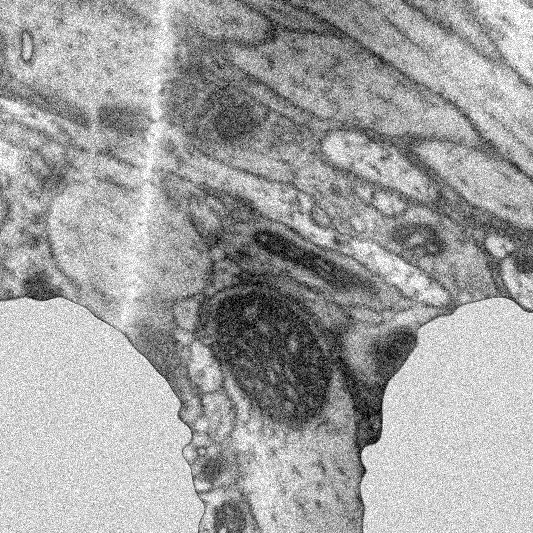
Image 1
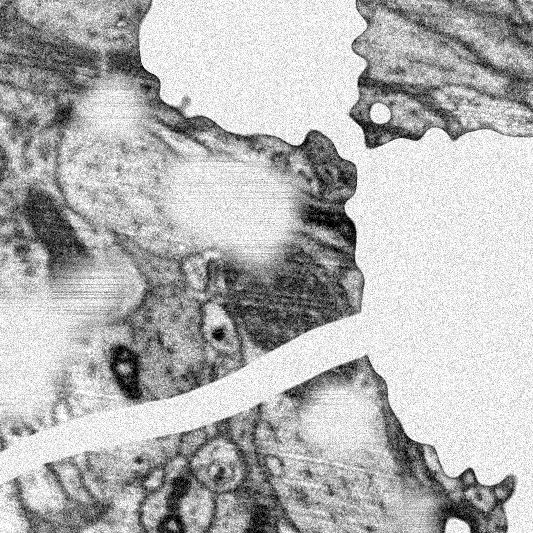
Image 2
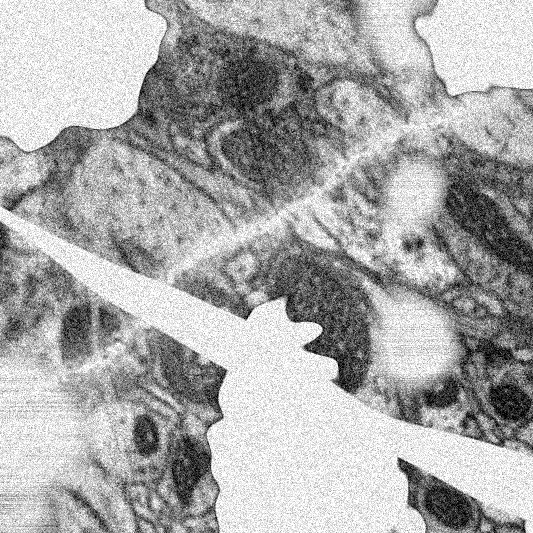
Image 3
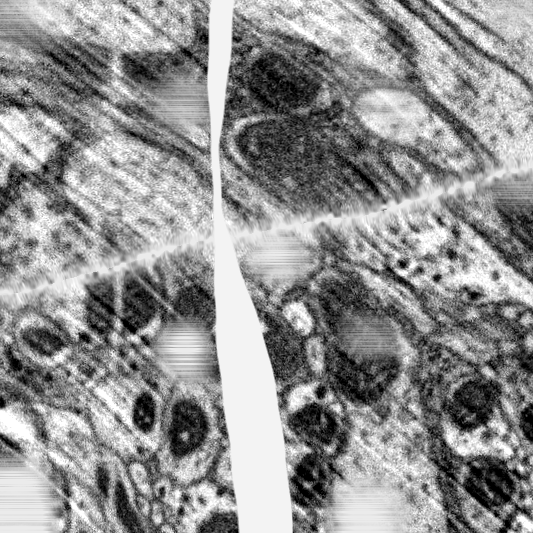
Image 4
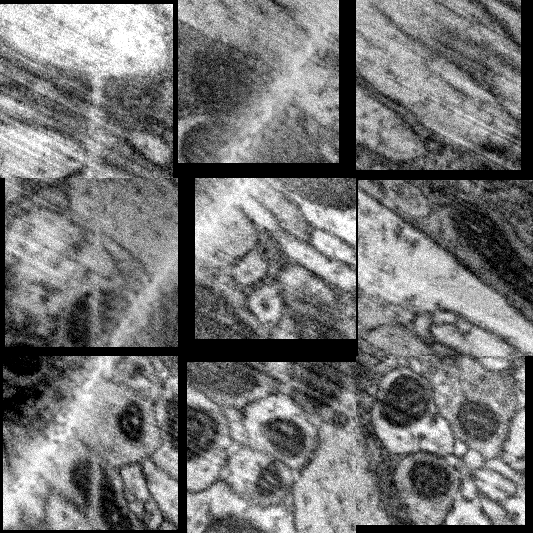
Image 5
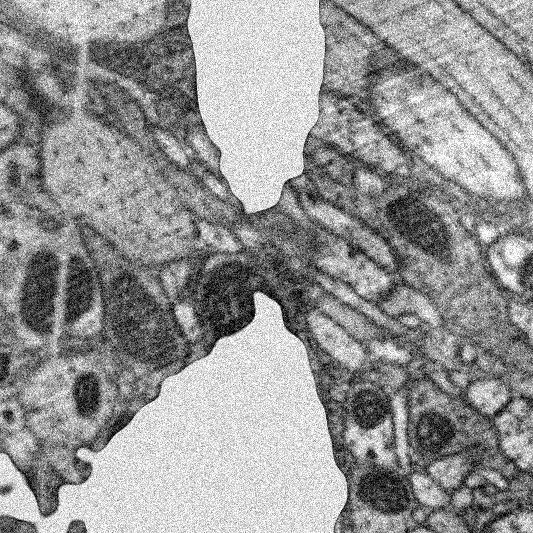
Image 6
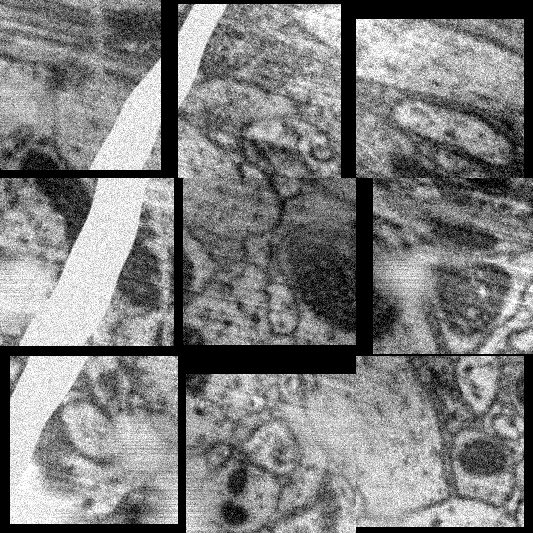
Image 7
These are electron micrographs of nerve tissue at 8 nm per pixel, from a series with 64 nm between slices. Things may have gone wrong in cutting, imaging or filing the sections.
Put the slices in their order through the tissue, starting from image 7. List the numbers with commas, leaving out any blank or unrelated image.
7, 2, 1, 6, 3, 4, 5

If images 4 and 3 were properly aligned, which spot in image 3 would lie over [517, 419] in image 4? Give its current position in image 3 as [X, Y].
[486, 400]

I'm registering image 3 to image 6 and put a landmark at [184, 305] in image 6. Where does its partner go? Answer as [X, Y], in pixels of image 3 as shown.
[250, 294]

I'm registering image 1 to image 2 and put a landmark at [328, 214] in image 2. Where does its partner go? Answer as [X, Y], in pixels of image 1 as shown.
[317, 259]

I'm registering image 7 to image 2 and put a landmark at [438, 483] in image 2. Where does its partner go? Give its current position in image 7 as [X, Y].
[472, 415]

